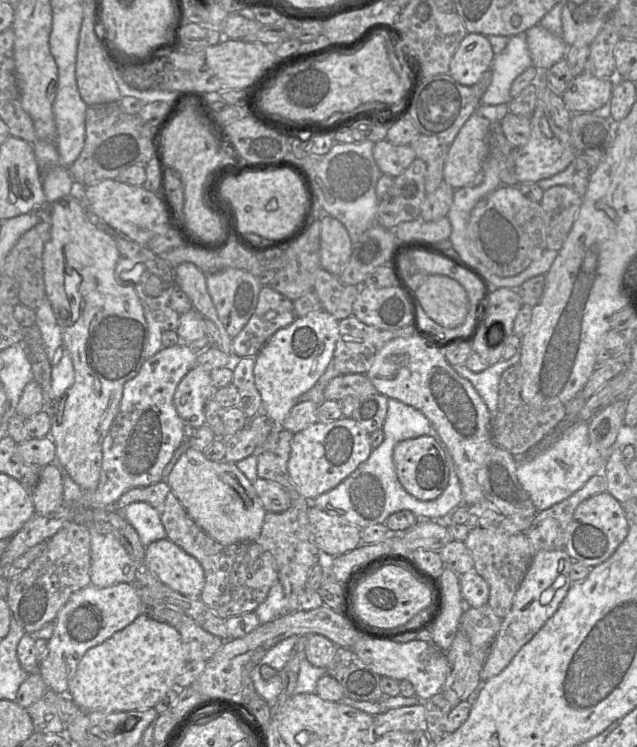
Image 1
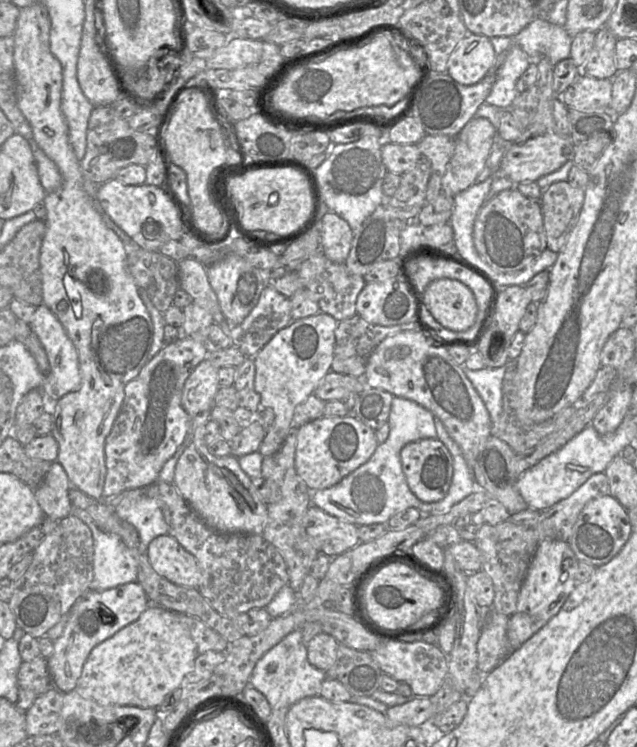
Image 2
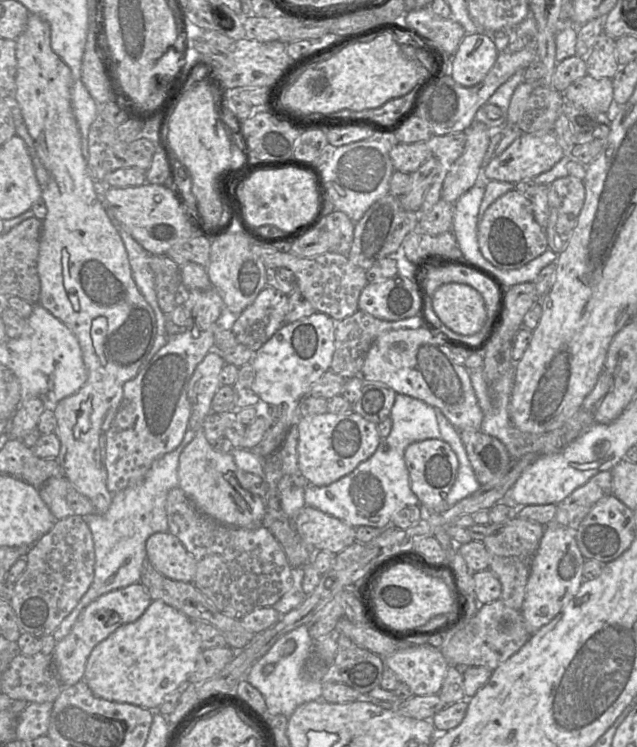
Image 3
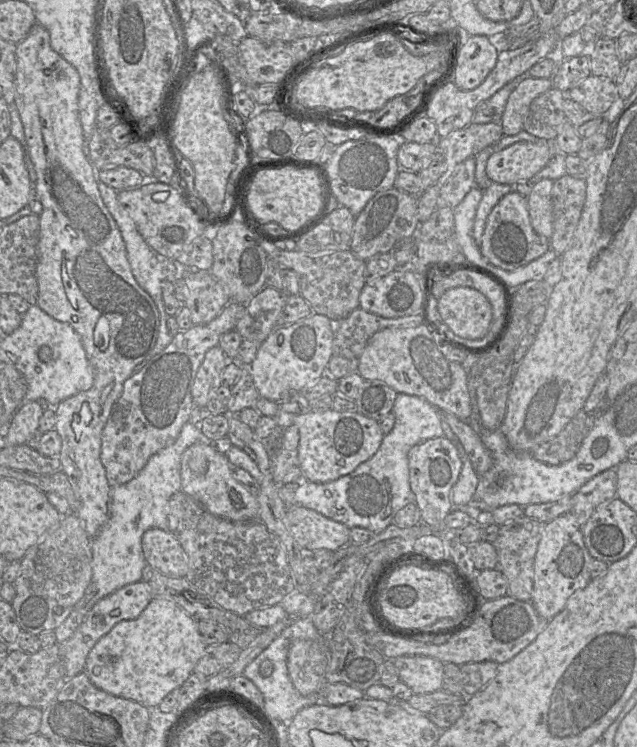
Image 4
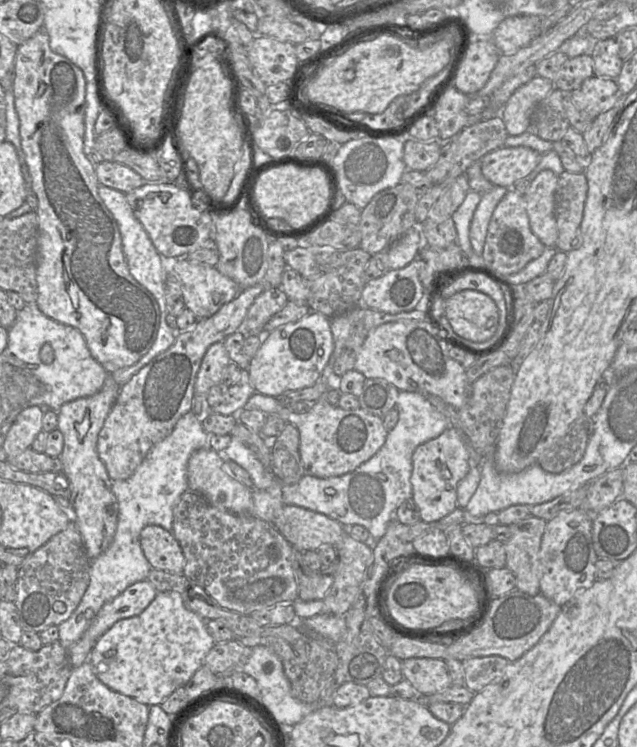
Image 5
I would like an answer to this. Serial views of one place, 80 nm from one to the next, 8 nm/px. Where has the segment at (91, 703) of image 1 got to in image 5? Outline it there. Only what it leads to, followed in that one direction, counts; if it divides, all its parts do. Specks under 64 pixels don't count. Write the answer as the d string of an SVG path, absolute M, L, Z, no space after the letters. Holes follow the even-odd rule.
M162 592L157 593L153 601L148 607L139 615L130 618L118 620L112 627L110 627L95 643L92 648L88 661L90 662L95 675L110 689L132 697L137 701L148 706L161 704L168 696L170 696L177 688L184 686L192 675L203 665L204 658L215 644L213 638L208 633L206 628L206 621L199 615L189 610L183 603L181 596L177 592Z

